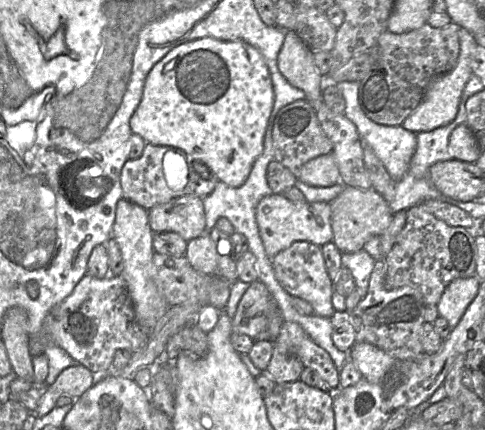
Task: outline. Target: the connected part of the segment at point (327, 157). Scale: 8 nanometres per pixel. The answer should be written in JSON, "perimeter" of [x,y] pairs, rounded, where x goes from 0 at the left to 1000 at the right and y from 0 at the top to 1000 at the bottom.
{"perimeter":[[[685,356],[660,360],[631,377],[612,419],[637,433],[680,435],[701,423],[703,409]]]}

